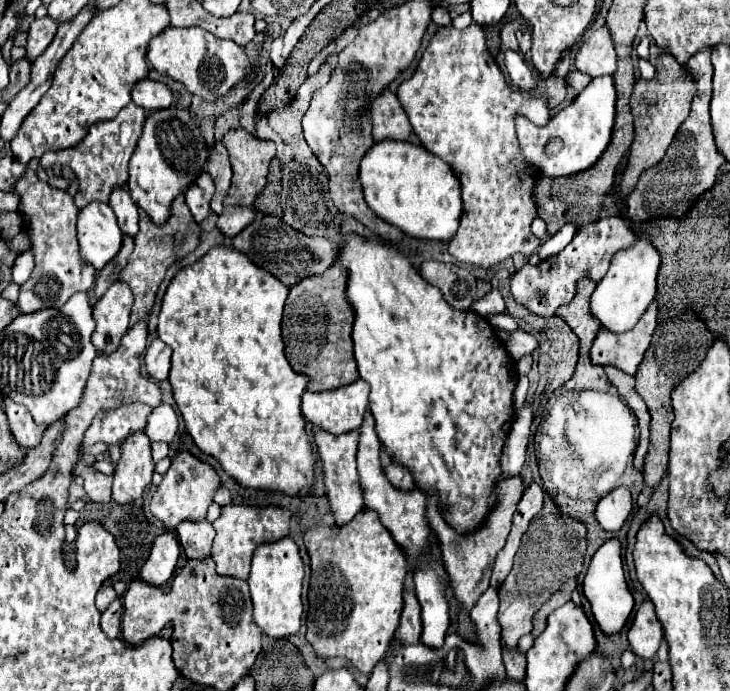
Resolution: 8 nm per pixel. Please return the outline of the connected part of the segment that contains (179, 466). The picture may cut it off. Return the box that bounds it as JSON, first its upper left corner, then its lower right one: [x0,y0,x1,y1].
[149,449,221,529]

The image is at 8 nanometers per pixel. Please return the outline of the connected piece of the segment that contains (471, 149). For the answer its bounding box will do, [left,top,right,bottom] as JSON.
[397,23,551,269]

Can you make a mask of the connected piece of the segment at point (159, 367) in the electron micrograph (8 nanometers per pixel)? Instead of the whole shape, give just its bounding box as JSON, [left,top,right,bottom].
[145,339,171,379]

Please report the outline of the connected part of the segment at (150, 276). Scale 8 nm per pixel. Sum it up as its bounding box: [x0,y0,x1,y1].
[119,195,201,325]

